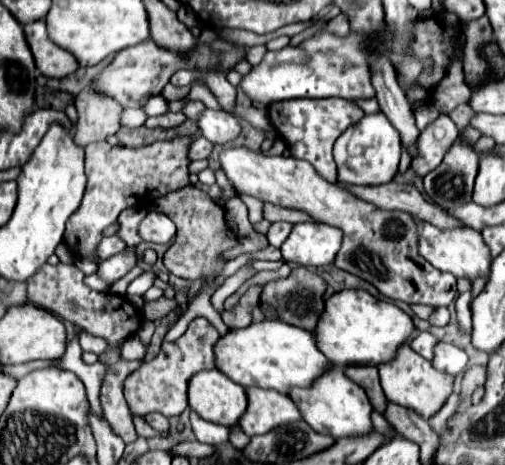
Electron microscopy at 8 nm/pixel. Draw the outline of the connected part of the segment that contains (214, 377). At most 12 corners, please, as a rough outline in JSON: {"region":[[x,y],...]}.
{"region":[[199,371],[189,407],[205,421],[237,425],[245,389],[221,371]]}

